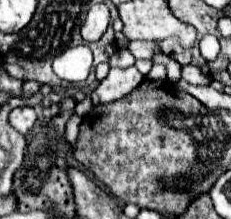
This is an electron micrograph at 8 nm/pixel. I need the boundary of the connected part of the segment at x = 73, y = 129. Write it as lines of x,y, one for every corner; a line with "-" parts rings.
75,113
72,115
66,125
64,137
72,145
73,148
76,145
76,140
79,134
79,128
82,120
83,119

